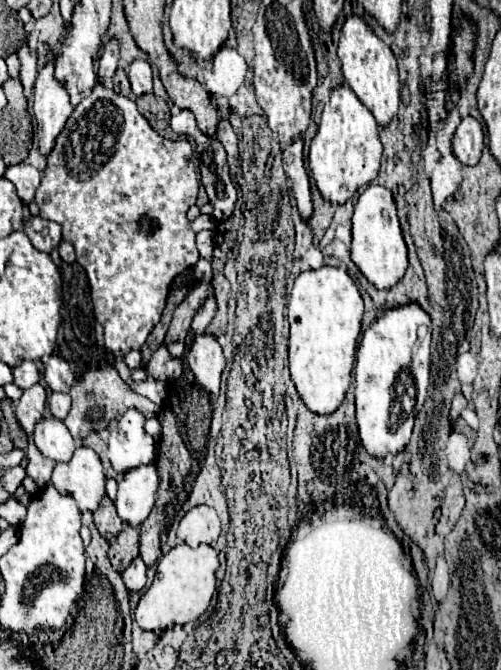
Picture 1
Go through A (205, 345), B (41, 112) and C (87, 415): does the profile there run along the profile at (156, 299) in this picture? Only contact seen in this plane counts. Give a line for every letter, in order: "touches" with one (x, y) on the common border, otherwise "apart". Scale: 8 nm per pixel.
A: apart
B: touches (61, 131)
C: touches (132, 388)

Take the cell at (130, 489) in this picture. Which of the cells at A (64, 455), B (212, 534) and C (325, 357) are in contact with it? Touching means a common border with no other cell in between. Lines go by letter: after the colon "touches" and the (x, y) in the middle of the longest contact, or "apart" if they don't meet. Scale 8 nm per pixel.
A: apart
B: apart
C: apart

